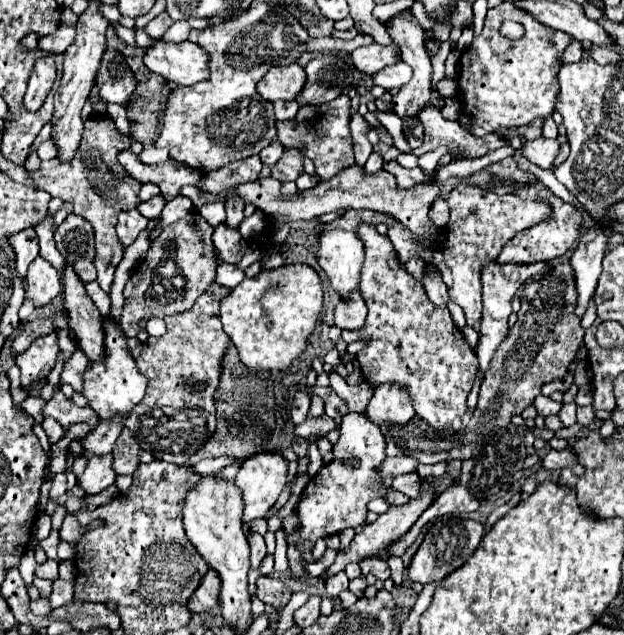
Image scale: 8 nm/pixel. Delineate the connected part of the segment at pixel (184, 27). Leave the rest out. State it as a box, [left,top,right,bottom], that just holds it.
[163,20,191,44]

